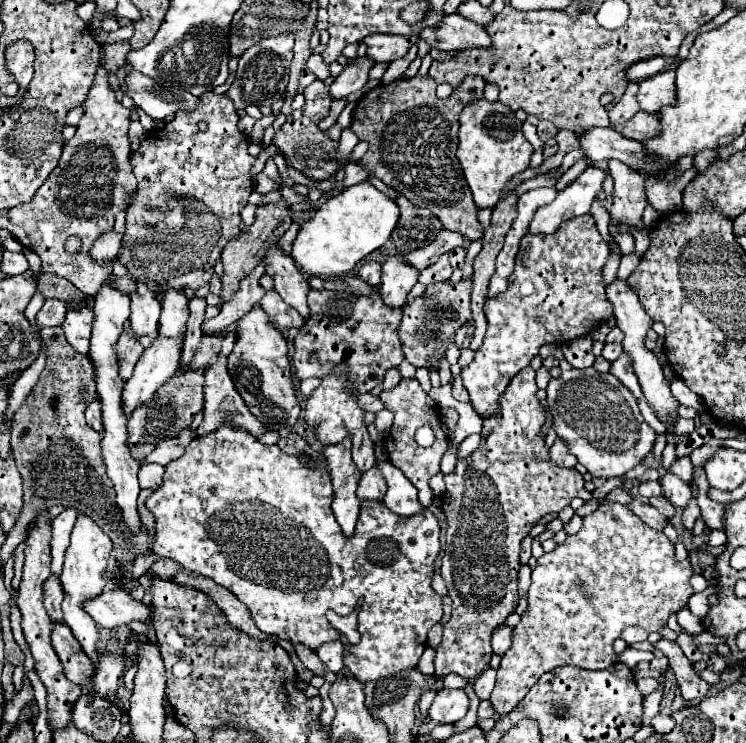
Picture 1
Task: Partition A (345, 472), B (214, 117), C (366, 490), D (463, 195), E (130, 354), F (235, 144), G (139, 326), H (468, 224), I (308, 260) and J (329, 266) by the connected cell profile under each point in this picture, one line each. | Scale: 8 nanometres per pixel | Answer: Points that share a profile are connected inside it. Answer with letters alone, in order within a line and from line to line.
A
B F
C
D H
E
G
I J

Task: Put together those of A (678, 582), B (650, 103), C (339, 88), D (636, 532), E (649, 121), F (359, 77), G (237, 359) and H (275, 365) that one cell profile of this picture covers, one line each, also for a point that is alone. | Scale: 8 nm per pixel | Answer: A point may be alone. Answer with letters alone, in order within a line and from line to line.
A D
B
C F
E
G H

